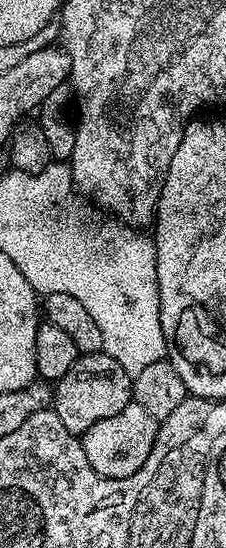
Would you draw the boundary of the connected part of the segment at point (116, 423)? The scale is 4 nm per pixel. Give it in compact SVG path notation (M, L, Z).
M131 403L124 407L124 411L112 415L112 419L102 419L100 423L88 427L88 431L81 434L80 440L92 471L108 479L124 479L128 475L136 475L136 471L144 467L148 455L152 455L152 447L158 438L159 424L160 421L144 407Z

